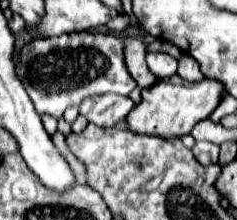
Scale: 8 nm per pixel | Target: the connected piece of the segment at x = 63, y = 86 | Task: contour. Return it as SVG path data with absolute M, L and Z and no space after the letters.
M68 33L60 37L46 37L30 41L16 63L16 73L24 83L36 111L52 117L62 117L70 105L80 105L82 99L102 93L130 95L136 81L124 65L124 41L110 33Z

